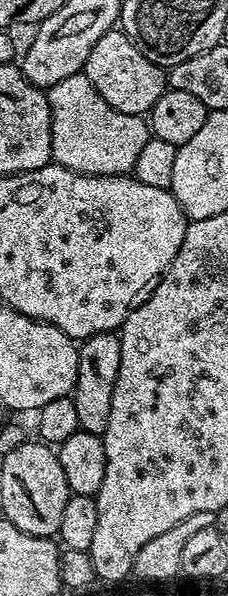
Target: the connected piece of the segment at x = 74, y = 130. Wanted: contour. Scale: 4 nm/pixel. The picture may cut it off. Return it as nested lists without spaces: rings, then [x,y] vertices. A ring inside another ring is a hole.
[[[81,74],[62,78],[47,89],[52,115],[52,160],[87,176],[122,176],[131,173],[138,154],[150,139],[150,124],[144,116],[131,116],[114,110]]]

